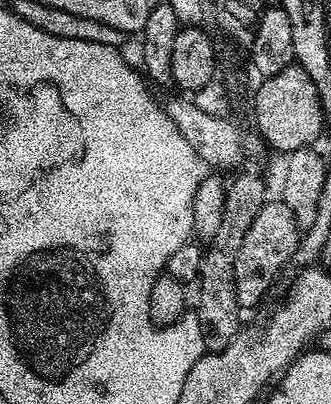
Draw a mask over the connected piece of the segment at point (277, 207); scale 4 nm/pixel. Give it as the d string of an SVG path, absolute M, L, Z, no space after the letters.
M280 199L267 200L260 215L252 219L252 227L248 227L248 235L244 235L244 247L240 247L240 255L236 255L236 299L243 310L250 311L253 305L260 304L282 268L293 262L299 236L296 219L286 204Z

